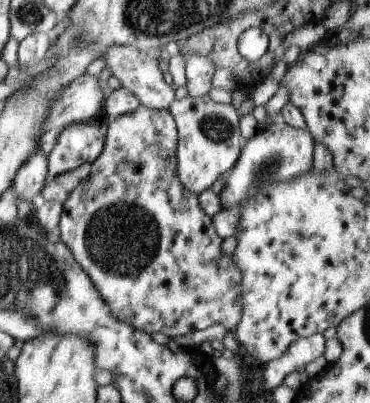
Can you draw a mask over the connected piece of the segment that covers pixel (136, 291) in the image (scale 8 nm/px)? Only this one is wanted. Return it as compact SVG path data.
M139 105L137 110L133 112L133 114L125 114L125 116L119 116L116 118L109 126L107 134L105 135L105 144L101 154L99 154L99 158L93 162L91 165L91 170L89 171L89 176L77 186L77 188L73 189L73 192L69 194L69 198L63 203L63 210L61 213L59 230L61 231L60 241L64 242L73 253L73 258L76 258L76 261L81 265L81 268L85 270L87 274L89 274L89 278L91 278L91 282L93 282L93 286L97 286L97 290L99 294L101 294L101 298L105 298L105 304L109 306L109 310L111 310L111 314L117 320L121 320L121 322L127 322L131 326L134 326L141 331L145 331L149 334L152 332L161 332L168 337L178 337L178 336L186 336L189 333L194 331L195 328L198 330L206 329L213 325L221 325L225 327L225 330L234 331L237 328L237 324L239 324L239 320L241 320L241 314L243 314L243 306L241 300L241 270L237 268L237 264L235 264L235 260L233 260L233 254L231 256L222 253L221 245L223 243L223 238L221 238L217 232L215 232L215 227L213 226L212 219L208 216L205 211L201 208L199 204L198 196L196 194L191 194L188 190L183 188L181 182L179 182L179 177L177 174L177 147L178 147L178 130L173 120L173 116L171 116L170 110L151 110L151 108L145 108L145 106Z

